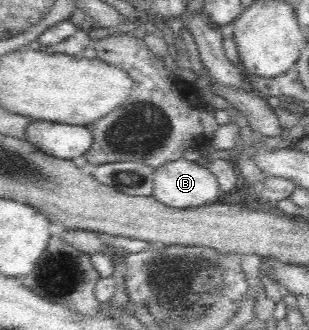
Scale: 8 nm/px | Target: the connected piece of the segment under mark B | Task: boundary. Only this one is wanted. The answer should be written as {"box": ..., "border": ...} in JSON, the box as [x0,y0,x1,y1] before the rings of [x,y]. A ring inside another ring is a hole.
{"box":[151,158,223,209],"border":[[[179,158],[174,162],[167,162],[155,169],[151,195],[158,202],[178,209],[204,206],[223,198],[217,176],[214,176],[206,165],[196,164],[195,161],[188,162],[184,158]]]}

